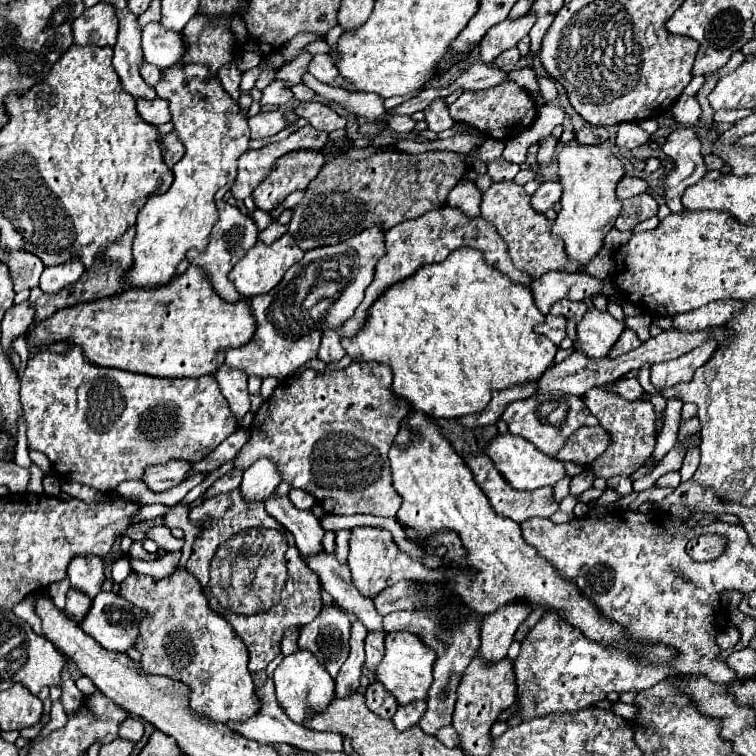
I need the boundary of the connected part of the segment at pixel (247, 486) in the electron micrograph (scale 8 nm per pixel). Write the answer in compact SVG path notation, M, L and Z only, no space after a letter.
M258 458L252 466L244 470L244 480L242 480L242 494L248 502L256 500L266 500L270 492L278 488L282 482L282 474L278 472L278 466L270 458Z

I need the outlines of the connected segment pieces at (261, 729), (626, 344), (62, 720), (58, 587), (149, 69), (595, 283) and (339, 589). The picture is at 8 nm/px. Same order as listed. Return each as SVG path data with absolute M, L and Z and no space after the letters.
M280 653L270 666L267 666L266 672L268 678L266 684L262 688L256 688L256 698L260 700L260 708L254 716L250 716L248 720L244 722L226 722L232 730L240 732L242 736L250 738L250 740L258 740L262 744L290 744L294 748L300 748L300 750L310 750L310 752L322 752L322 750L332 750L332 752L340 752L342 750L342 736L340 734L334 734L334 732L316 732L316 730L308 730L304 728L302 724L296 724L292 722L286 712L280 708L278 700L276 700L274 684L272 684L272 672L274 668L280 664L284 656Z
M624 328L624 332L622 332L622 334L620 334L620 338L616 340L616 344L612 346L610 356L620 356L620 354L626 354L626 352L630 352L630 350L638 348L640 344L642 344L642 342L638 340L636 332L634 332L634 330L630 330L630 328Z
M54 700L54 702L52 702L52 710L50 710L50 722L46 724L44 732L42 732L38 738L42 738L42 736L50 734L52 730L62 728L64 724L66 724L66 712L64 712L64 706L62 706L62 702L60 702L60 700Z
M64 578L64 580L60 580L60 582L50 584L50 588L48 588L48 592L50 592L52 600L54 600L54 606L56 606L58 610L64 610L64 604L66 604L66 592L68 592L68 588L70 588L70 582L68 582L66 578Z
M142 62L142 68L140 68L140 74L144 78L146 84L154 86L154 82L160 80L160 70L154 66L154 64L148 64L148 62Z
M546 272L530 284L534 302L542 314L550 312L550 306L558 300L584 300L594 294L614 296L616 288L612 280L598 280L584 272Z
M318 552L312 556L300 556L300 558L314 574L318 574L320 586L334 598L334 602L344 612L358 616L358 620L362 620L362 624L368 630L382 630L382 616L374 612L372 600L362 596L354 588L348 564L338 562L338 558L328 552Z

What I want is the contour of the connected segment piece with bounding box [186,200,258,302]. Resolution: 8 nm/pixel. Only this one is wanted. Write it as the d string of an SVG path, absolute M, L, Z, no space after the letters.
M218 200L216 202L218 206L218 222L216 226L212 228L212 236L210 236L210 242L206 246L204 252L198 252L198 250L190 250L186 260L190 264L196 264L196 266L202 266L210 276L212 276L212 284L216 288L216 292L226 300L226 302L238 302L238 300L246 300L246 296L242 296L240 292L236 292L236 288L228 282L228 272L234 268L234 264L244 258L244 254L258 242L258 232L256 232L256 224L254 220L250 220L248 216L240 214L240 210L224 200Z

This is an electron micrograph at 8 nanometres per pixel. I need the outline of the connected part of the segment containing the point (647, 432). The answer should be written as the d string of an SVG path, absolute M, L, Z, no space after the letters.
M594 388L582 396L588 410L600 420L600 424L608 430L612 436L612 444L608 450L598 456L590 468L594 476L600 478L612 478L612 476L632 476L638 468L646 464L650 458L654 444L656 444L656 432L654 432L654 408L650 402L626 402L622 398L616 398L612 392L604 392L600 388Z

